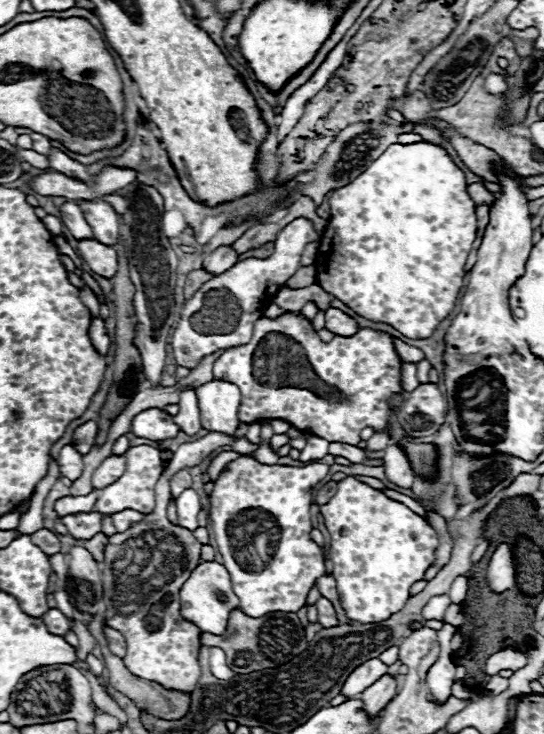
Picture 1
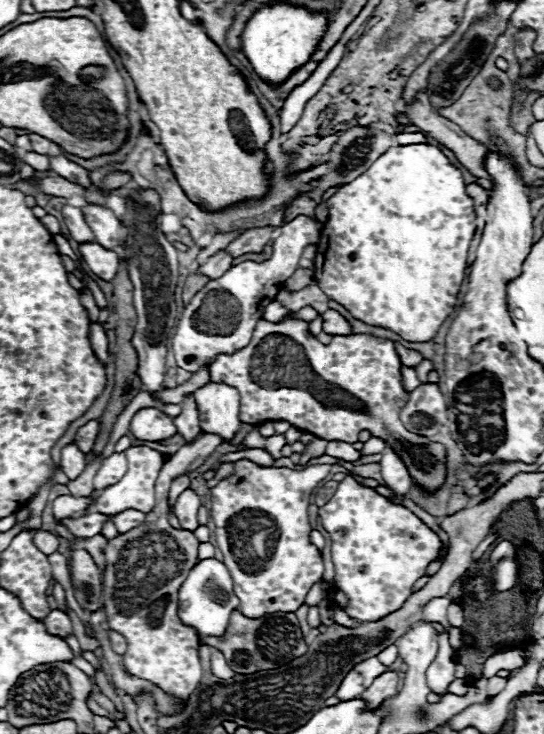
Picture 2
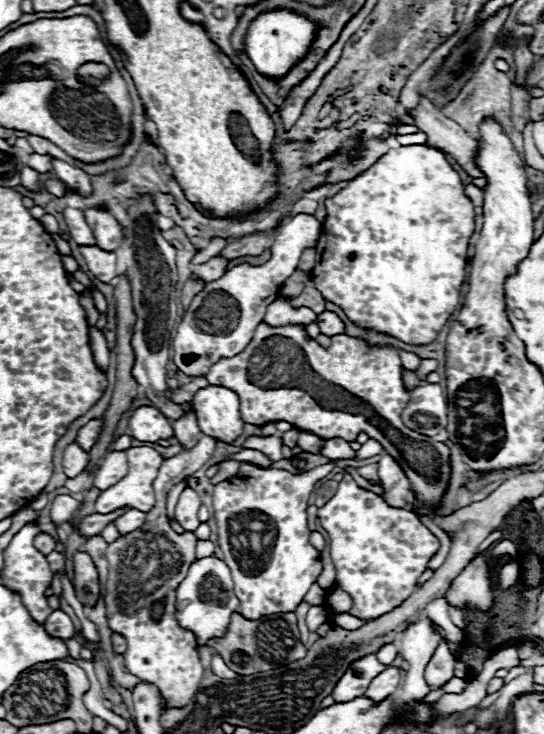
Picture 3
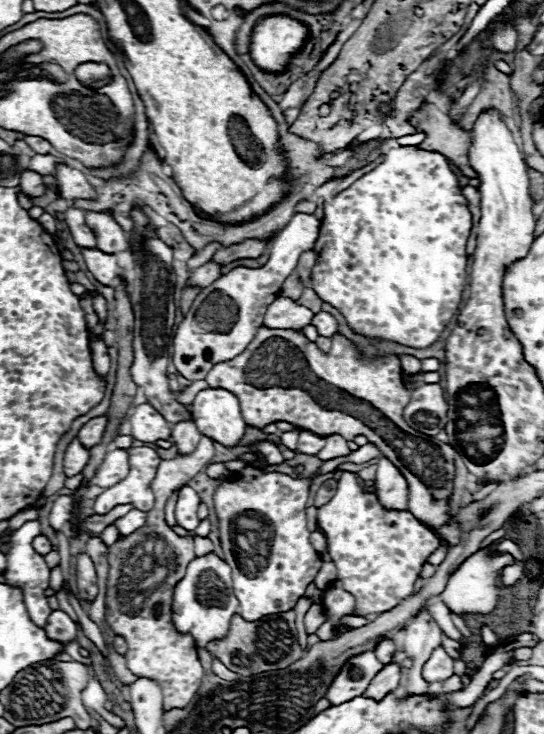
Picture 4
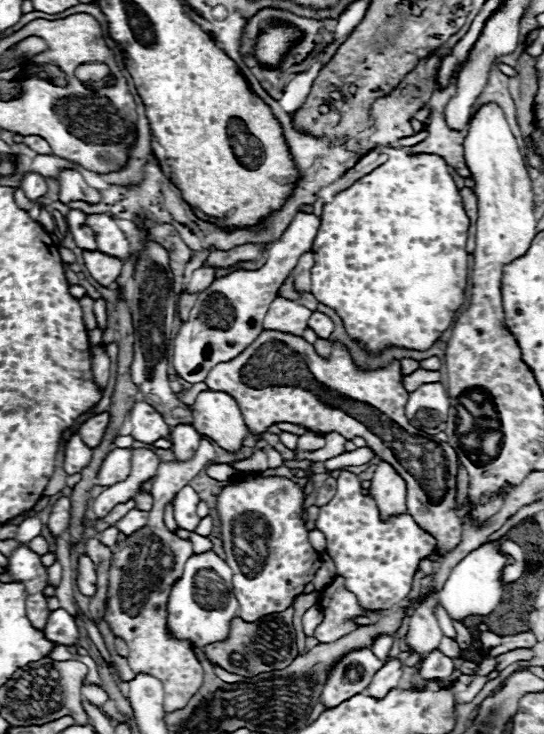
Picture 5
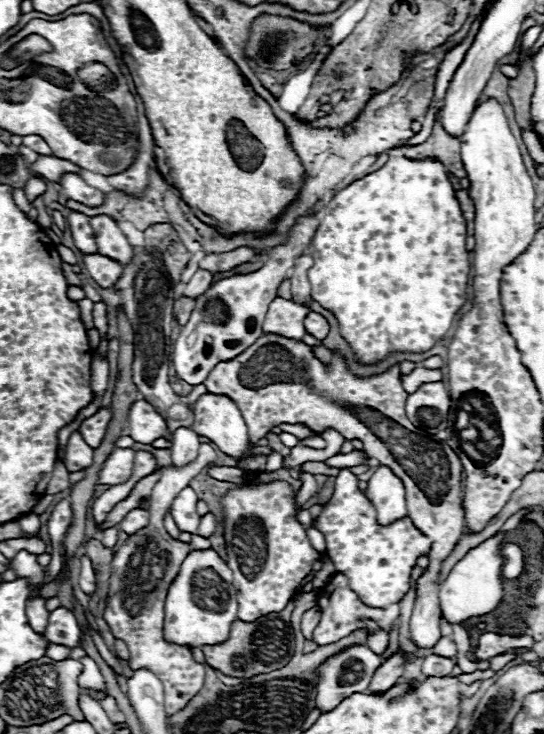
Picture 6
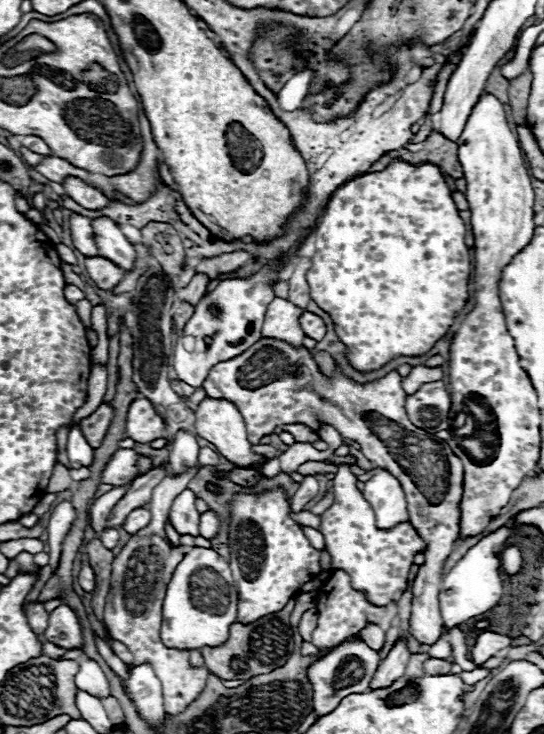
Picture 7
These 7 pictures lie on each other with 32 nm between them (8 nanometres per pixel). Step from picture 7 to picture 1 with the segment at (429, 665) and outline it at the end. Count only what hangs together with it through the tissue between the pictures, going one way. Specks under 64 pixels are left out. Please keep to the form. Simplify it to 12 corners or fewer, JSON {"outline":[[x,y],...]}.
{"outline":[[454,652],[430,666],[426,682],[436,702],[444,702],[456,680]]}

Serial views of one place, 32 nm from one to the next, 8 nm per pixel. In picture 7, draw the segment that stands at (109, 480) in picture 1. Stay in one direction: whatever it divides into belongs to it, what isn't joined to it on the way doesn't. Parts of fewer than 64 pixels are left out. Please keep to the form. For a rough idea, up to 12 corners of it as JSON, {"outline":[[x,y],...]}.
{"outline":[[120,448],[102,472],[102,482],[130,484],[138,476],[138,454]]}

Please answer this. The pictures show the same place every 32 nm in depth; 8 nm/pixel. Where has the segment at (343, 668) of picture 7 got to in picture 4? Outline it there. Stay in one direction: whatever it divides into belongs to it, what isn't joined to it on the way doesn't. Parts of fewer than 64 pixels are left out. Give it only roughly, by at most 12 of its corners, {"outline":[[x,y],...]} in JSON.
{"outline":[[374,652],[352,656],[336,674],[330,706],[360,696],[384,668]]}

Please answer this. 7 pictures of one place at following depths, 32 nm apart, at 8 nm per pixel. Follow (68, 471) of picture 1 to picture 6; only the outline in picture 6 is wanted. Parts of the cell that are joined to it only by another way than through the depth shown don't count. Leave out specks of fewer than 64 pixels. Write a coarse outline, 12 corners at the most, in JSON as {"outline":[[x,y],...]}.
{"outline":[[78,430],[66,446],[66,468],[70,472],[92,464],[92,448]]}

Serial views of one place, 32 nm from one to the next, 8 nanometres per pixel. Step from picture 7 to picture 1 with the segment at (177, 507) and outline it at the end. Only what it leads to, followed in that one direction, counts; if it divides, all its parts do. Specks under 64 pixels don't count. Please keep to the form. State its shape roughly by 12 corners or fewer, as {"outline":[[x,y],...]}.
{"outline":[[186,488],[176,498],[178,524],[196,530],[200,496]]}

